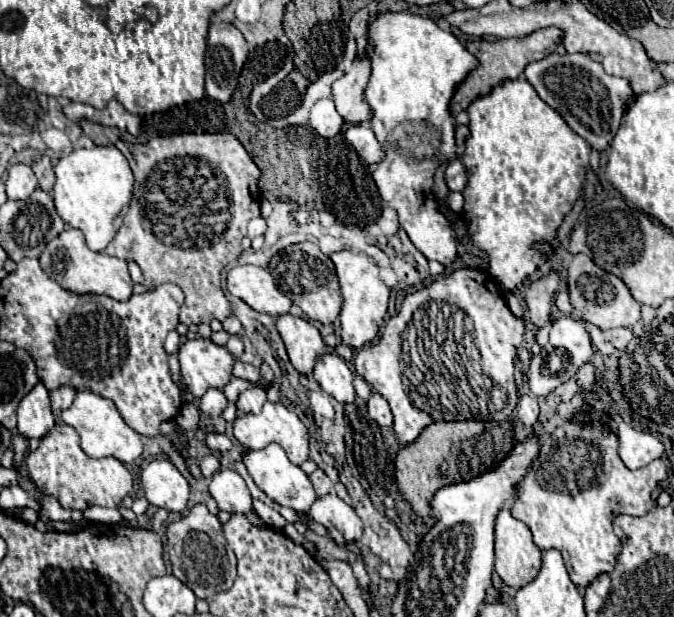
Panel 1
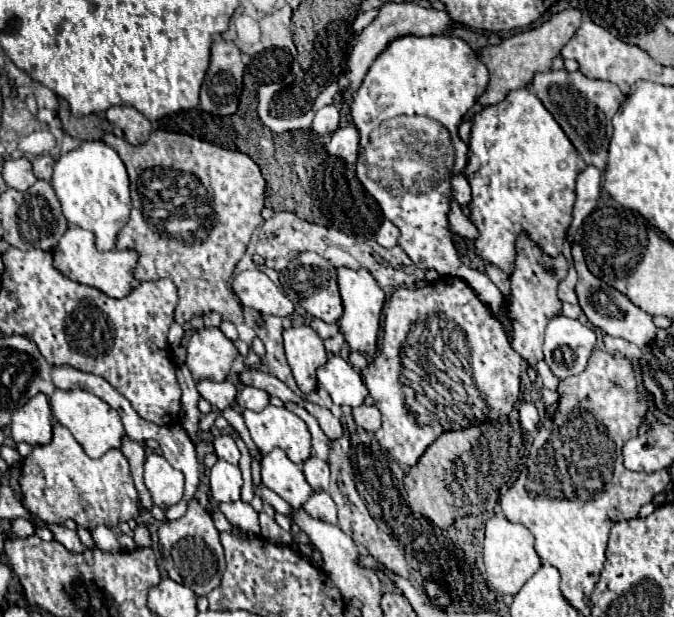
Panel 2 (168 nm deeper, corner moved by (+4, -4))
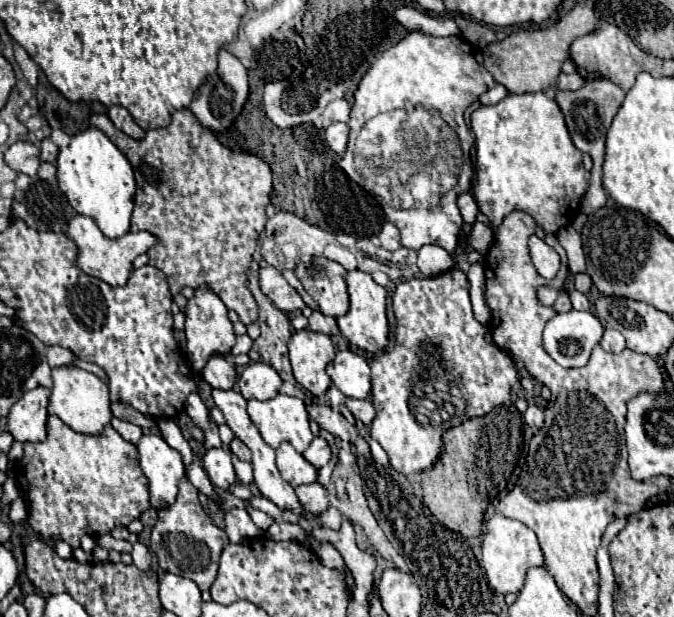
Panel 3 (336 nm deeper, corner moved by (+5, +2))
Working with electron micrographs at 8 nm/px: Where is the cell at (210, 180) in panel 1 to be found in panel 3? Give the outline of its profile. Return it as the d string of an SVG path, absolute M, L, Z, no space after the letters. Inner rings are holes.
M189 109L177 111L171 119L171 125L151 129L139 141L121 133L121 129L117 129L107 115L91 115L89 123L101 129L117 145L117 149L129 159L133 171L137 173L137 197L131 217L131 231L149 231L159 237L159 243L147 251L149 265L161 269L167 275L171 293L181 293L185 285L197 289L197 285L207 283L221 297L227 309L237 311L245 325L257 321L257 303L249 291L247 273L259 241L259 233L267 223L265 205L269 203L273 191L271 167L257 155L233 153L221 145L209 129L203 129L195 121Z

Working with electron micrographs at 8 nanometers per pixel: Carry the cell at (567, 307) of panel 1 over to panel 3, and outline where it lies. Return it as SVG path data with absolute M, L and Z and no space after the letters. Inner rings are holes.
M581 291L571 293L571 303L573 303L573 309L579 309L579 311L589 311L591 309L591 301Z

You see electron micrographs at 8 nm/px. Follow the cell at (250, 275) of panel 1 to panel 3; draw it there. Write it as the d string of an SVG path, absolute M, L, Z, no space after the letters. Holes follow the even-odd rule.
M263 267L259 271L261 277L261 289L263 293L281 309L281 311L297 311L305 307L305 301L301 295L287 283L287 279L281 275L275 267Z

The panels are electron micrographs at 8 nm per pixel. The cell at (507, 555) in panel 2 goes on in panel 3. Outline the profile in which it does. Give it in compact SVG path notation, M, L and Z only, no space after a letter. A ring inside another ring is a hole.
M501 513L493 515L487 521L487 533L483 537L481 549L481 566L487 576L489 587L492 591L497 591L501 595L519 593L523 583L525 583L527 571L531 567L541 567L543 565L543 551L539 547L537 535L527 525L523 525L521 521L503 517Z

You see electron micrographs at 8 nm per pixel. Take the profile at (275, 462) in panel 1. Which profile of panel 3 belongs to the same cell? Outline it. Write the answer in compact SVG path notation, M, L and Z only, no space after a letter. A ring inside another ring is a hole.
M281 443L277 447L277 467L281 471L281 477L291 487L317 481L317 469L301 453L297 453L289 443Z

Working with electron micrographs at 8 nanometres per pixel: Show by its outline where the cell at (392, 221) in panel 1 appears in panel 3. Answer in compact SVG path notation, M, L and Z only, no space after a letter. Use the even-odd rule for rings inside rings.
M385 223L381 233L379 233L379 241L381 241L381 247L383 249L389 249L389 251L395 251L401 247L401 237L399 237L399 229L391 223Z

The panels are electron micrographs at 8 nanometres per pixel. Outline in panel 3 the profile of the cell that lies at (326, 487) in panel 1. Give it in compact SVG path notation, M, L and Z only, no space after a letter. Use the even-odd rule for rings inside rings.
M315 437L315 439L311 441L311 445L305 449L303 457L305 457L311 465L315 465L317 469L323 467L323 465L327 465L329 459L331 459L329 443L327 443L323 437Z

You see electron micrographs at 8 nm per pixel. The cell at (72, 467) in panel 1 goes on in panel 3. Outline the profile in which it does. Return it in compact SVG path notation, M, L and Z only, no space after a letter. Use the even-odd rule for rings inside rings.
M49 415L45 443L25 443L25 455L15 467L15 477L21 495L29 503L27 523L31 525L33 533L41 539L65 541L73 549L79 547L83 535L101 537L113 527L127 527L133 519L139 519L141 513L149 509L149 481L139 467L137 447L125 441L111 425L105 425L99 435L85 435L67 427L57 415Z

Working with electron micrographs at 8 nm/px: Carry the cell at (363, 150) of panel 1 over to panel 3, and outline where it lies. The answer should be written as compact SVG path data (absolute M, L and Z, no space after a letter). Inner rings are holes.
M331 123L331 125L325 129L325 141L327 141L329 147L331 147L335 153L339 153L339 155L345 153L347 135L349 135L347 123Z

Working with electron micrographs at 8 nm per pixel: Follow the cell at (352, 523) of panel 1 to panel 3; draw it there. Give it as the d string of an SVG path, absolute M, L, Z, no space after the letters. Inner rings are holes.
M319 483L299 485L299 487L295 487L295 495L297 495L299 503L303 505L303 509L307 509L309 513L321 513L329 507L327 489L321 487Z

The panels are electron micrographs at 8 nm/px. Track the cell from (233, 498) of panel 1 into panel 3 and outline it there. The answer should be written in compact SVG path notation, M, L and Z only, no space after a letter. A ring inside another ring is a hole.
M215 447L207 449L203 455L203 469L213 481L213 485L217 485L223 491L235 483L235 469L231 457L223 449L215 449Z

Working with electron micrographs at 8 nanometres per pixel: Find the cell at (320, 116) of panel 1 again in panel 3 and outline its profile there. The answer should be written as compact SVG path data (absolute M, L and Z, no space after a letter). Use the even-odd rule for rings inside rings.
M337 99L333 103L327 105L323 117L327 123L333 123L333 121L349 121L349 113L351 113L351 101L347 99Z

